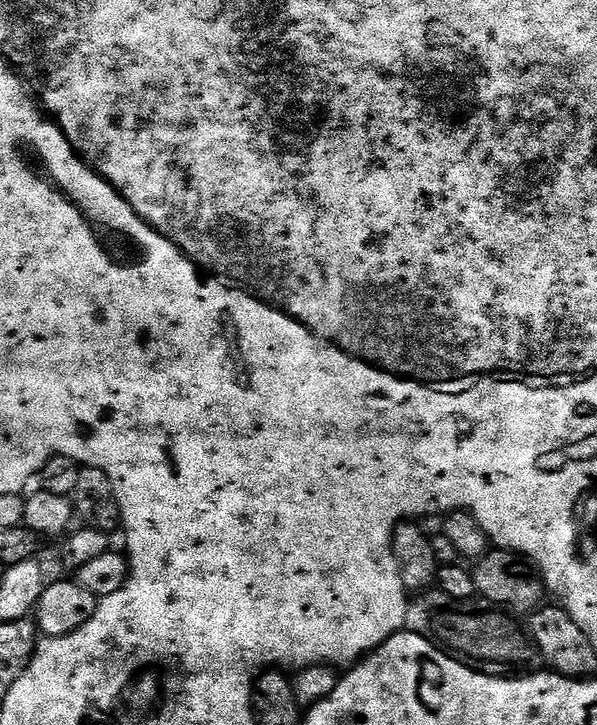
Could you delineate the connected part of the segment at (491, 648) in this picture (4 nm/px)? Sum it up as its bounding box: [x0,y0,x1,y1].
[406,590,542,677]

